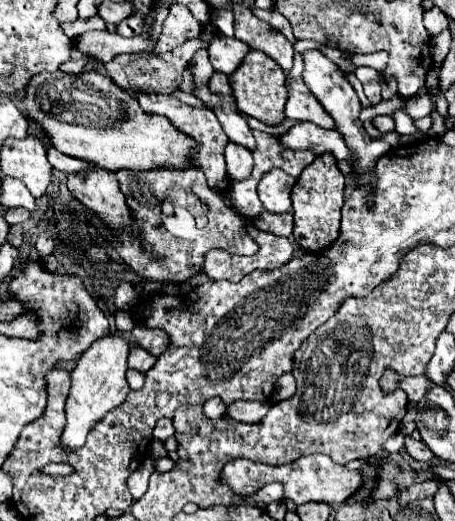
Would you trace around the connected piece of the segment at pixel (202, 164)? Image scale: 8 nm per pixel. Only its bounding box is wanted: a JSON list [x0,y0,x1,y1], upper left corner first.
[137,93,229,193]

